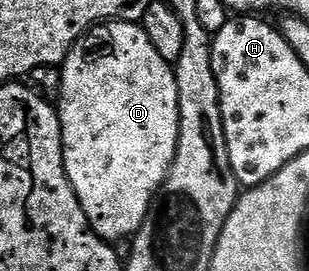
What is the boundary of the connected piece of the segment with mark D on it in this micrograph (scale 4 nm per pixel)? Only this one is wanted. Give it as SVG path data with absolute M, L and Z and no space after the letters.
M108 21L99 23L86 30L78 38L73 47L70 48L70 54L60 66L61 85L59 87L59 96L56 102L60 127L62 128L62 154L64 155L64 167L68 179L72 183L72 191L88 219L88 223L94 228L94 234L102 238L103 241L119 243L125 239L133 238L134 234L140 231L144 219L148 215L150 205L154 202L154 196L162 188L164 179L174 162L176 147L178 146L178 124L180 123L180 107L178 106L178 92L176 91L176 79L174 70L160 55L156 52L156 47L148 40L148 35L143 31L141 24L132 21Z

